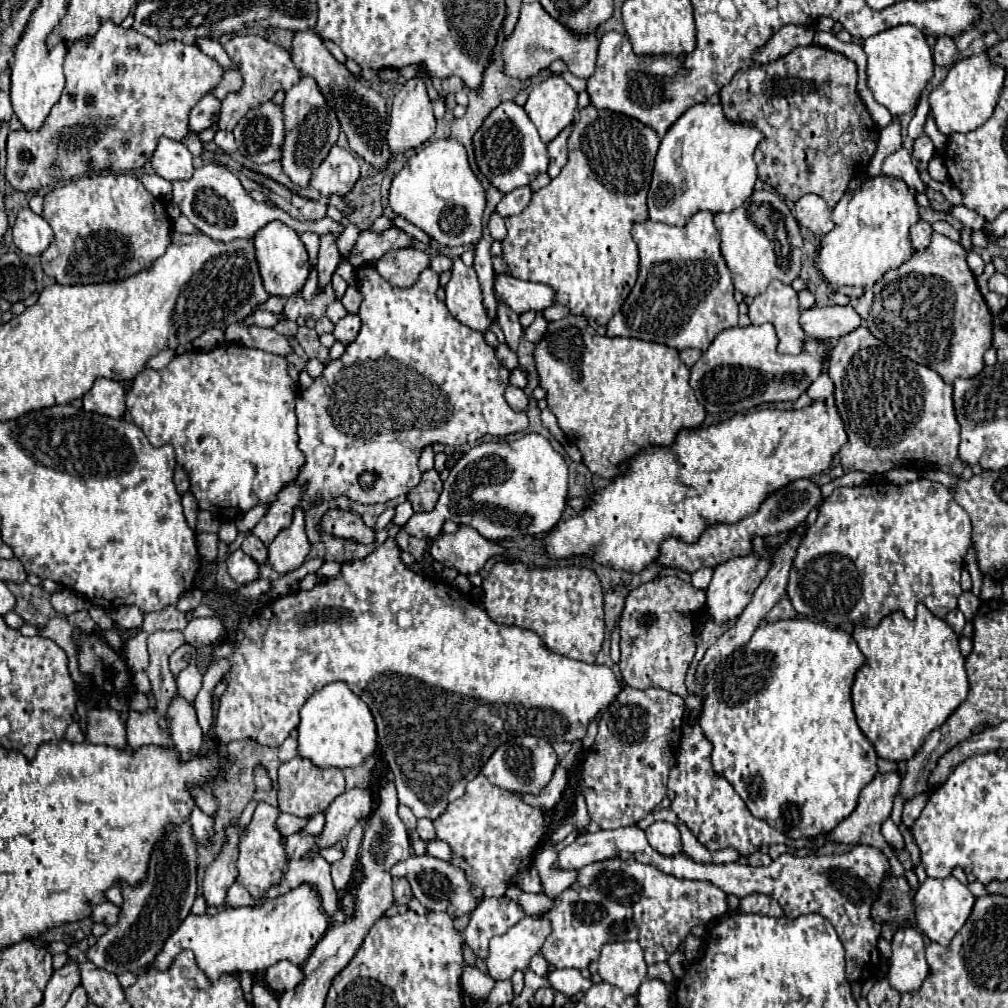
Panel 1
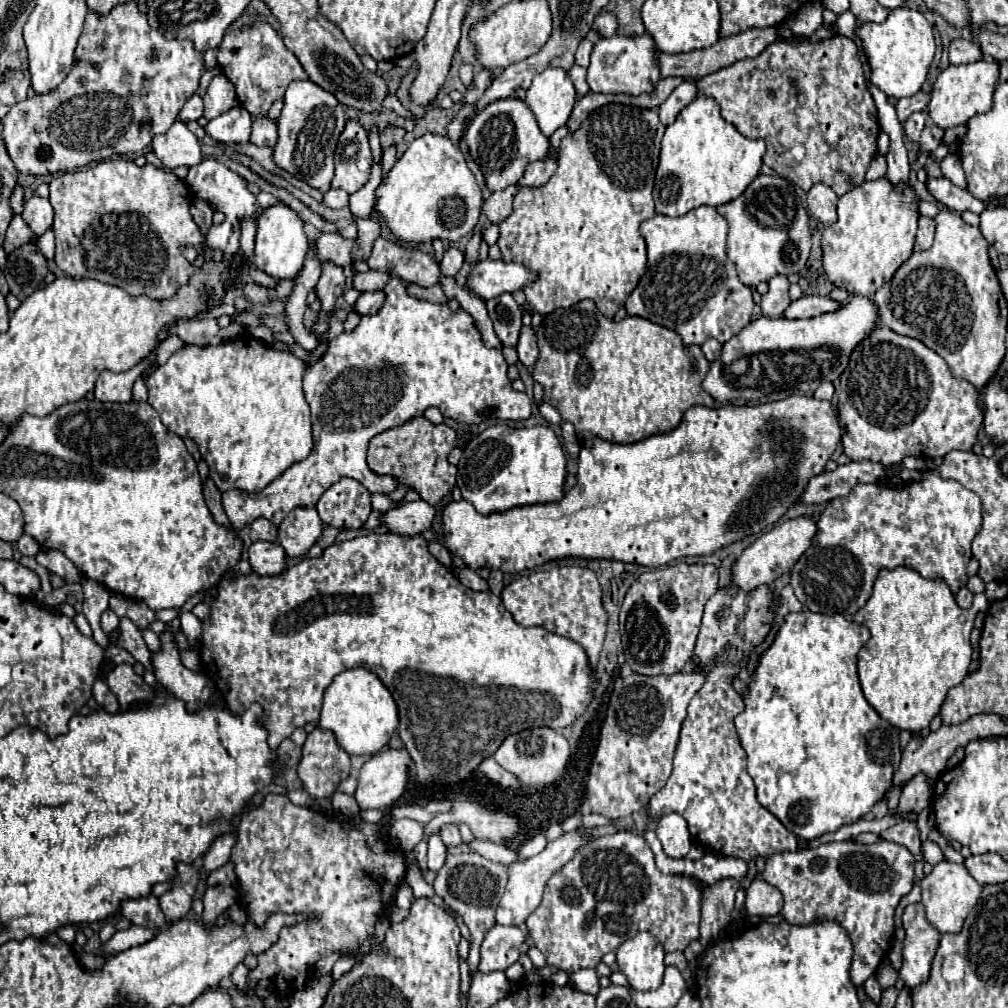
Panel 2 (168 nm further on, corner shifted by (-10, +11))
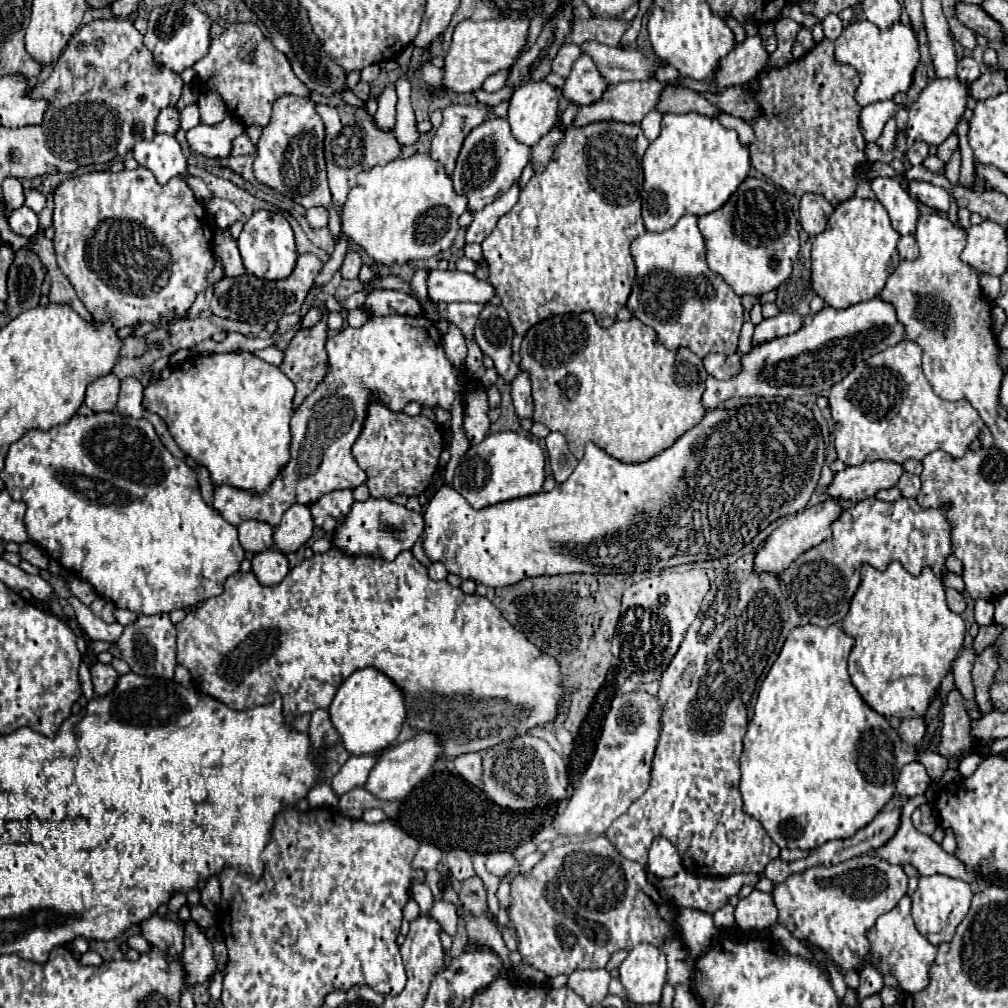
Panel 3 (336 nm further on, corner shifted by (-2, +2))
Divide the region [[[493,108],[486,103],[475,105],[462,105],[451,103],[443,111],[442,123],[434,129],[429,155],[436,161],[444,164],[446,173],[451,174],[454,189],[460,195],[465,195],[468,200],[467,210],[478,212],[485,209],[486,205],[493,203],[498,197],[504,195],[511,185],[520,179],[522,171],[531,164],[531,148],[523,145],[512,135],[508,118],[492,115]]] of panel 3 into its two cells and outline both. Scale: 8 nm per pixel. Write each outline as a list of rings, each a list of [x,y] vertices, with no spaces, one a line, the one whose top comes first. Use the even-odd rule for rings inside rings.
[[[451,103],[443,111],[442,123],[434,129],[429,155],[444,164],[452,174],[466,135],[492,115],[493,108],[486,103],[462,105]]]
[[[491,115],[466,135],[451,174],[454,189],[458,194],[467,197],[467,210],[478,212],[504,195],[510,186],[520,179],[522,171],[529,164],[530,146],[523,145],[512,135],[508,118]]]

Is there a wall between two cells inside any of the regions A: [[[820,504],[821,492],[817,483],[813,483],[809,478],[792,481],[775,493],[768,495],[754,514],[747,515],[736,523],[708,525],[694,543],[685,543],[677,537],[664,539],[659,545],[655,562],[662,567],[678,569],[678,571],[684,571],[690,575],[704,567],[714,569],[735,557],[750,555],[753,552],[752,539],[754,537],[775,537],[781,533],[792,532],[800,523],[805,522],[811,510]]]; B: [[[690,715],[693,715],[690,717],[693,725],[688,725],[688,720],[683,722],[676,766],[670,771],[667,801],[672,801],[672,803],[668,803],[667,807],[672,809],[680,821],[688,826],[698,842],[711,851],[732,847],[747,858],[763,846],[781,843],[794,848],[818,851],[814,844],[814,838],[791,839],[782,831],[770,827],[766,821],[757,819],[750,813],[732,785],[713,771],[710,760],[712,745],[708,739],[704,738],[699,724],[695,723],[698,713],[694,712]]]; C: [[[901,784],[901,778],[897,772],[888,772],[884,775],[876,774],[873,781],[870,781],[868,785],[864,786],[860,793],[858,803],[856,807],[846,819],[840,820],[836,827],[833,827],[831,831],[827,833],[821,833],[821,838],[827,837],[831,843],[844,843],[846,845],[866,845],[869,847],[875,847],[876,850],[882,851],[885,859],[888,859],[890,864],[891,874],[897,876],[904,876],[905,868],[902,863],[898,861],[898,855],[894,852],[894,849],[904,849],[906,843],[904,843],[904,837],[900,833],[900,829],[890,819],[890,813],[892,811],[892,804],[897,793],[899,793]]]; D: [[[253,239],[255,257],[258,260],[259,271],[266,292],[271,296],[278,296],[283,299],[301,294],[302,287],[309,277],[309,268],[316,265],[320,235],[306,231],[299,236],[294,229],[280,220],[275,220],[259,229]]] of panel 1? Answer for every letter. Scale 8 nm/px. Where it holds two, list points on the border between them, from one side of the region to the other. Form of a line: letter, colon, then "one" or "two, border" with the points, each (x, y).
A: one
B: one
C: two, border (889, 818), (881, 825), (880, 832), (893, 849)
D: two, border (299, 236), (308, 254), (309, 267)

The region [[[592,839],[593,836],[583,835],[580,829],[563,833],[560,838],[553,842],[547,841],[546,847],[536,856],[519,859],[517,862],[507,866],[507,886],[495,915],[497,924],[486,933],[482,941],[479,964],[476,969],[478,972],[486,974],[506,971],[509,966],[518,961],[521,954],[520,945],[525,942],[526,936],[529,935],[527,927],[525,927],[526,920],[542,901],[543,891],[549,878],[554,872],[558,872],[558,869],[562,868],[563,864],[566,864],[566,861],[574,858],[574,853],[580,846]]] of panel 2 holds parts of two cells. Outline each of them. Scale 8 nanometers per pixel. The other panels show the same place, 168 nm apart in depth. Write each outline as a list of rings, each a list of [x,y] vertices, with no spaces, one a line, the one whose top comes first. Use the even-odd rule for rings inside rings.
[[[576,829],[563,833],[553,842],[547,841],[546,847],[536,856],[519,859],[517,862],[509,864],[507,866],[507,886],[496,910],[496,922],[500,925],[525,927],[528,916],[538,908],[542,901],[544,888],[552,874],[558,872],[566,861],[572,860],[576,850],[592,839],[593,836],[583,835],[582,830]]]
[[[500,925],[492,927],[480,948],[478,972],[506,971],[509,966],[518,961],[520,945],[529,935],[527,927]]]

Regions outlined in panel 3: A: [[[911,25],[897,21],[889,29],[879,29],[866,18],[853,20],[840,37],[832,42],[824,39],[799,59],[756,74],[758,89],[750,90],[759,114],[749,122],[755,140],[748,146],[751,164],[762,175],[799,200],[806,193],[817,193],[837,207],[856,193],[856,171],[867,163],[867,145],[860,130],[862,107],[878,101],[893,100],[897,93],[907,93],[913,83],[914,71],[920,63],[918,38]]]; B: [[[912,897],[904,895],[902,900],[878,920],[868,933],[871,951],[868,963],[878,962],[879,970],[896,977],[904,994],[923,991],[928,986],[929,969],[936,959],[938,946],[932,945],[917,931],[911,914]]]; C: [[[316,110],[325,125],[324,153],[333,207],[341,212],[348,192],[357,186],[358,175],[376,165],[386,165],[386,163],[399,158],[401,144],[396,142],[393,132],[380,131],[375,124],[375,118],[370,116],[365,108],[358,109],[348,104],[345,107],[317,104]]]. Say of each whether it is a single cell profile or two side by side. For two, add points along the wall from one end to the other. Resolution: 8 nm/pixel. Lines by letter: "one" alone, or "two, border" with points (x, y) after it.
A: two, border (833, 42), (835, 58), (849, 64), (857, 72), (859, 85), (854, 98), (861, 107)
B: one
C: one

